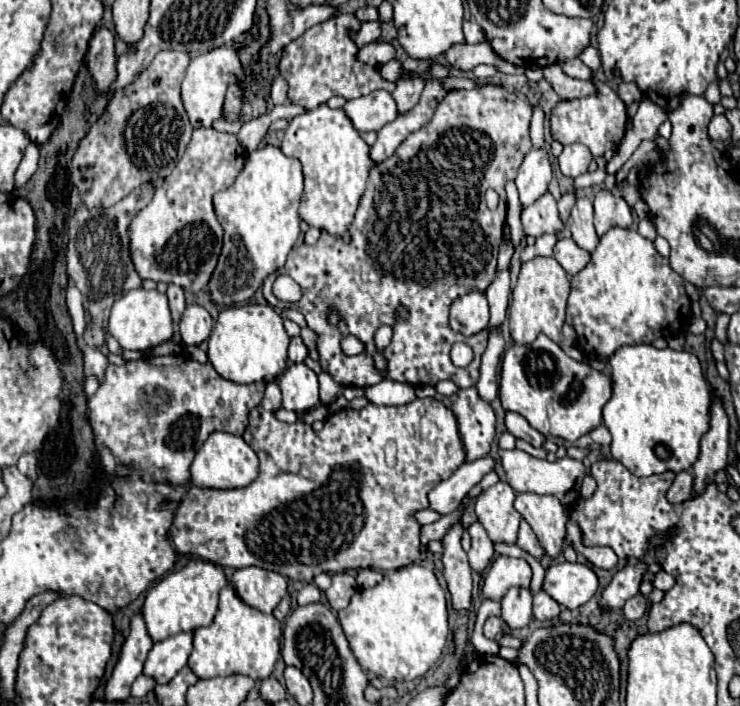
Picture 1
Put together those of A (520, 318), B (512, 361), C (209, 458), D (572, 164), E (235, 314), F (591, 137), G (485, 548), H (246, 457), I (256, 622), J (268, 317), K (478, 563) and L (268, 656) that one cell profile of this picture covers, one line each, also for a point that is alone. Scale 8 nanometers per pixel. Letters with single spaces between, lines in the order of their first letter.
A
B
C H
D
E J
F
G K
I L

